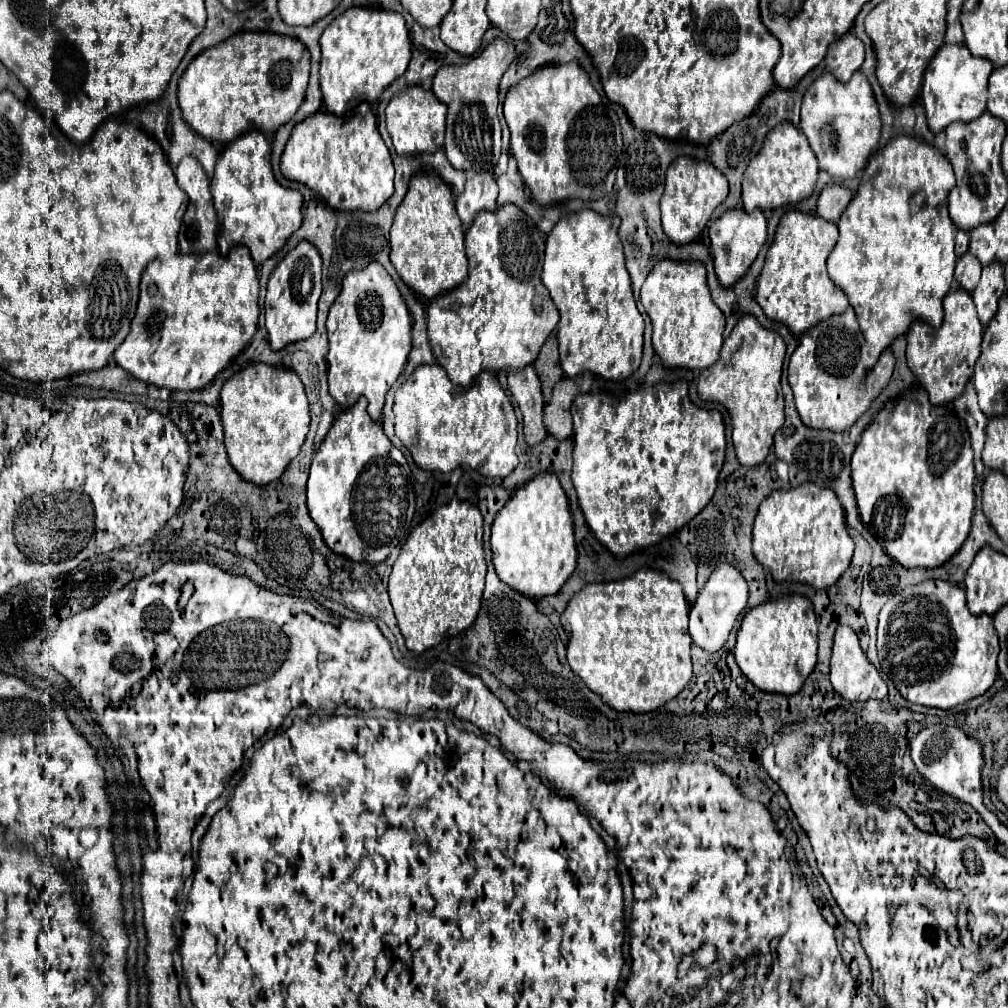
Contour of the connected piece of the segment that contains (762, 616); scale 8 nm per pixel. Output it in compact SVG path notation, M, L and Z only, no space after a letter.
M786 595L766 601L750 609L742 619L734 647L736 663L758 689L792 695L800 691L802 683L816 665L816 631L816 615L808 597Z

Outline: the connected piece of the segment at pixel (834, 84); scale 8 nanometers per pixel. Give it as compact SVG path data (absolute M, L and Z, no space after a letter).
M856 71L848 83L840 83L832 73L822 73L812 85L810 91L804 95L802 103L802 119L800 119L800 131L808 139L812 151L816 153L820 169L830 173L836 179L856 179L862 175L862 169L866 167L868 157L878 149L882 121L878 111L878 101L874 97L874 91L862 71Z

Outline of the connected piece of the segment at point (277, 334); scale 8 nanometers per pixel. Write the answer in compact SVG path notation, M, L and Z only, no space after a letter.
M300 241L288 255L276 265L268 279L268 293L266 293L266 329L268 341L274 351L284 349L290 343L302 341L312 337L316 329L316 311L318 299L322 293L322 259L318 249L308 243Z

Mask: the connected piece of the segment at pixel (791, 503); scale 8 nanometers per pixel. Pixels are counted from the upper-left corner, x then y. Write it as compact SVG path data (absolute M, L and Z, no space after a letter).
M802 483L798 487L772 491L760 503L760 509L754 521L752 551L758 557L760 565L764 565L764 569L772 573L774 581L802 581L814 587L830 587L850 567L852 553L854 553L854 541L848 535L846 513L836 493L832 489L824 489L814 483Z

